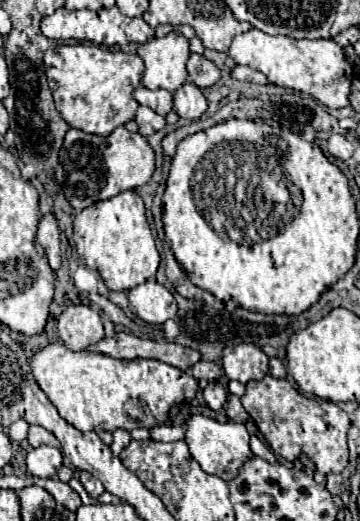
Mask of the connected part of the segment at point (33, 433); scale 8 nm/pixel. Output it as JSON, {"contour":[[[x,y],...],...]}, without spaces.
{"contour":[[[30,426],[30,430],[28,430],[28,442],[30,442],[30,446],[42,446],[42,444],[48,444],[48,446],[56,446],[56,448],[60,448],[60,442],[56,440],[56,436],[52,434],[52,432],[48,432],[46,428],[42,428],[42,426]]]}

